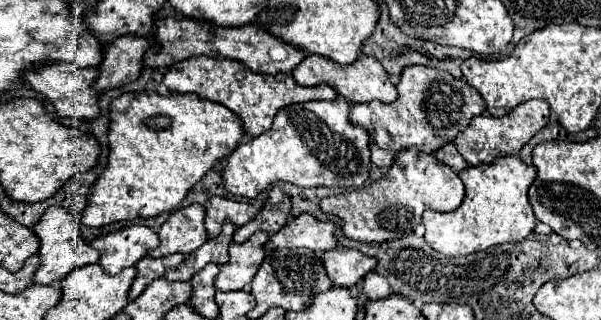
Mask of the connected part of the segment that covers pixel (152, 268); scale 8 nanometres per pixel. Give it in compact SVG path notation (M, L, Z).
M151 256L141 258L135 268L137 268L137 278L129 290L129 300L135 300L149 286L149 282L153 282L155 278L161 278L165 272L163 258L151 258Z

